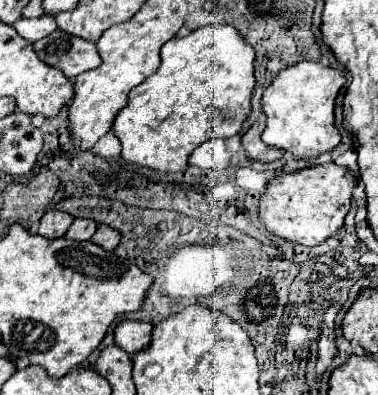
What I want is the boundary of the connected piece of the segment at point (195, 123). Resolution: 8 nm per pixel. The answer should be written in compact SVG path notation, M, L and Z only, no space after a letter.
M203 26L185 38L173 38L161 48L161 66L145 82L129 92L127 106L113 120L113 132L123 146L123 160L159 172L181 172L187 168L191 152L213 138L231 138L251 112L255 88L255 50L231 26Z

